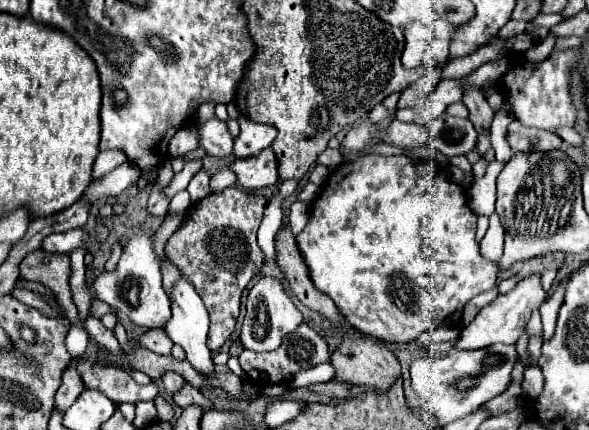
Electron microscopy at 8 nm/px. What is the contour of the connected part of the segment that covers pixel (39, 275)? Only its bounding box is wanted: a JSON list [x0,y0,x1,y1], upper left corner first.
[20,250,80,324]

